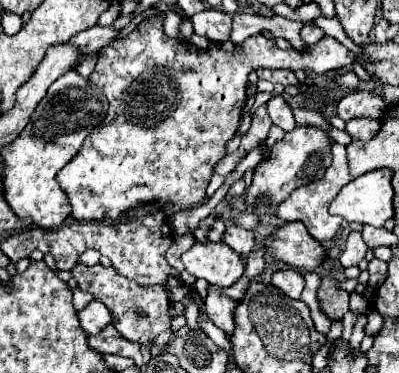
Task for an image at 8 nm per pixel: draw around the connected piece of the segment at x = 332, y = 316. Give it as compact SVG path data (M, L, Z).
M324 276L316 296L320 310L328 316L330 322L340 322L348 312L348 292L342 290L340 282L336 282L334 278Z

